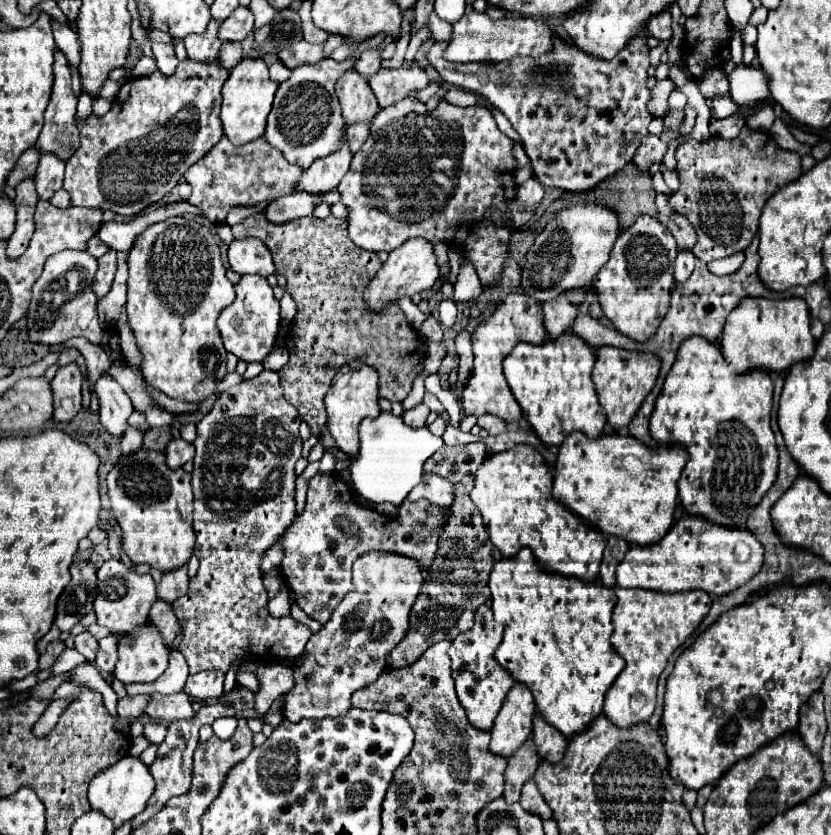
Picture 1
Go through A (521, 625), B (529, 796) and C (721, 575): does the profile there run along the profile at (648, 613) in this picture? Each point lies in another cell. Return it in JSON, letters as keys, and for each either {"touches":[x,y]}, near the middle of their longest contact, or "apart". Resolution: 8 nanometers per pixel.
{"A":{"touches":[615,650]},"B":"apart","C":{"touches":[666,592]}}

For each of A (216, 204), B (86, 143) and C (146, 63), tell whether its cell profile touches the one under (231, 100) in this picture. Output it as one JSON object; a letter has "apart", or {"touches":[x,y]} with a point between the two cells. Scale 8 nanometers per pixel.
{"A":{"touches":[241,144]},"B":{"touches":[221,103]},"C":"apart"}

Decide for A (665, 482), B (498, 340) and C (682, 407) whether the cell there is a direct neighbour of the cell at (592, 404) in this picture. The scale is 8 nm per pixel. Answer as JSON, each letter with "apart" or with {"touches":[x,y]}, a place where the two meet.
{"A":{"touches":[591,437]},"B":{"touches":[505,376]},"C":"apart"}

